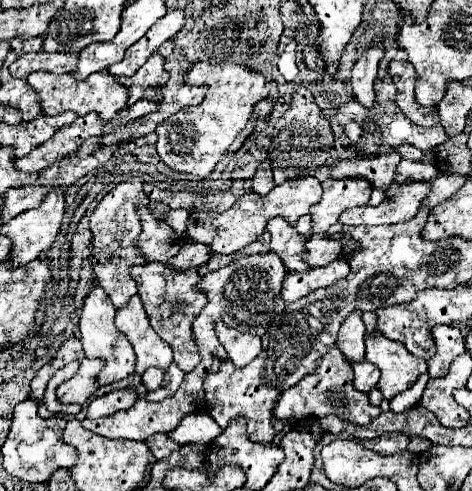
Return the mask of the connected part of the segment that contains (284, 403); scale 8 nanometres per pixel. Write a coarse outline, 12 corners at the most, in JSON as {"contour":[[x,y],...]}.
{"contour":[[334,347],[280,395],[274,415],[296,425],[336,415],[368,425],[380,407],[352,385]]}

